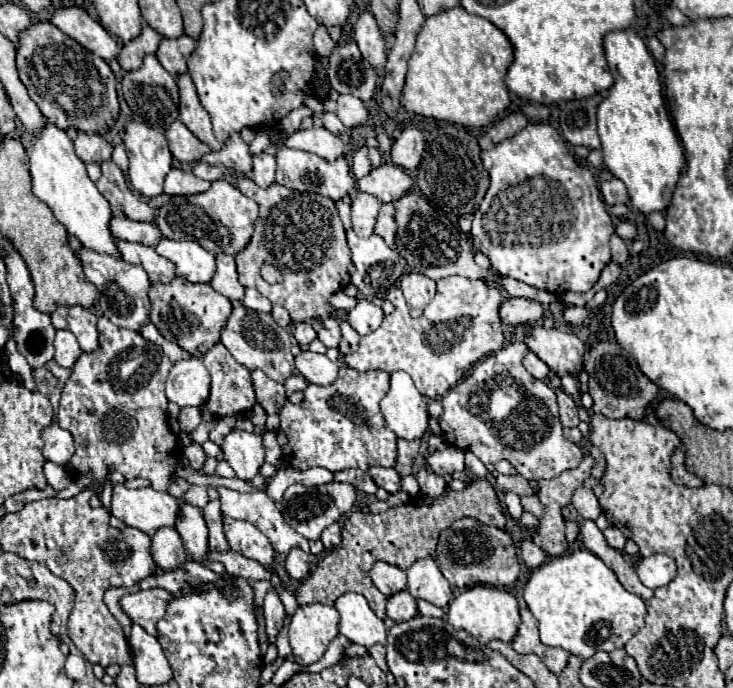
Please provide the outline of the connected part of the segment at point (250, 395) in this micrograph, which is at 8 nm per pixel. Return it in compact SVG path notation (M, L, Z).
M216 343L216 345L202 357L202 363L206 365L206 369L210 371L210 377L212 377L210 397L208 397L208 401L200 407L202 411L208 411L208 413L212 413L212 415L216 415L216 417L226 417L226 415L234 415L234 413L248 413L248 411L256 405L250 371L248 371L246 367L242 367L240 363L236 363L234 357L228 353L228 349L226 349L222 343Z

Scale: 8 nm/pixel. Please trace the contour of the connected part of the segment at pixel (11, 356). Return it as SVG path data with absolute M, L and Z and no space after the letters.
M9 339L5 345L5 352L8 357L8 366L13 373L18 373L22 377L24 386L31 392L37 391L34 383L33 372L26 359L18 353L16 343Z

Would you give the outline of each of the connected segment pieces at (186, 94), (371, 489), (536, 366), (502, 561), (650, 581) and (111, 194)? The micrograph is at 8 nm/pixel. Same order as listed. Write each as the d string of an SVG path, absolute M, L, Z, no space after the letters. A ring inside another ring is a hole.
M188 73L178 77L178 89L180 89L180 121L202 141L206 143L212 151L220 149L222 145L216 141L214 133L212 133L212 123L210 123L210 115L204 111L204 107L200 105L196 87L190 79Z
M360 469L338 471L338 473L334 475L334 479L340 481L340 483L350 483L350 485L354 485L354 489L364 491L364 493L376 493L376 489L378 489L376 483L370 479L370 475L366 475L366 473L360 471Z
M532 351L526 353L526 357L524 357L524 367L526 367L536 379L540 379L540 381L544 381L544 379L548 377L548 373L550 373L548 365L546 365L544 361L540 361Z
M458 519L448 529L440 533L436 565L442 575L450 581L452 587L466 589L474 585L492 585L492 587L510 587L520 575L520 563L516 557L516 545L512 537L498 527L484 525L478 519Z
M658 553L642 557L636 565L636 573L646 587L658 589L662 585L668 585L676 577L676 563L668 555Z
M102 163L102 177L96 181L98 191L108 199L108 203L122 211L132 221L154 221L156 211L148 207L138 195L134 195L124 179L124 173L116 163Z

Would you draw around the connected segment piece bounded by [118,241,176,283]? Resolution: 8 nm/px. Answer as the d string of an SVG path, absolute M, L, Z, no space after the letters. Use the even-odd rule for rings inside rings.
M118 241L118 249L120 249L124 261L132 263L132 265L140 265L148 273L152 283L170 283L176 277L174 265L170 265L170 261L160 257L148 245Z

